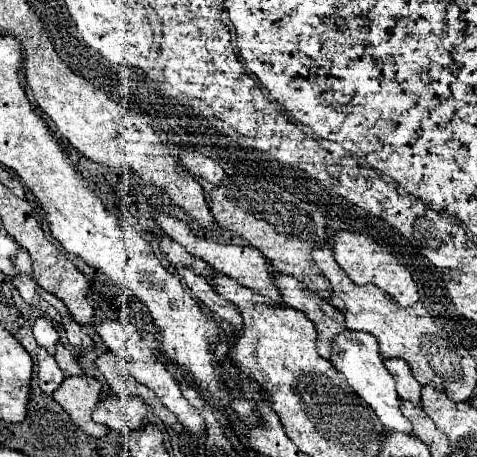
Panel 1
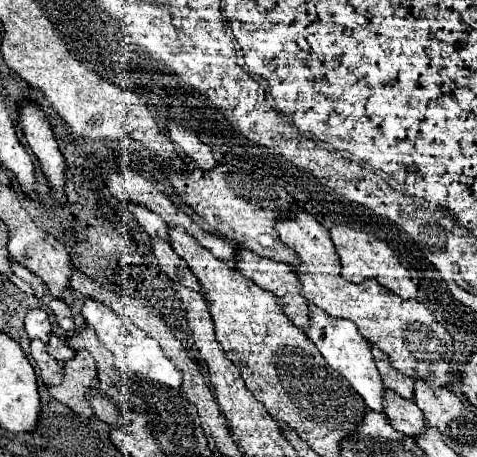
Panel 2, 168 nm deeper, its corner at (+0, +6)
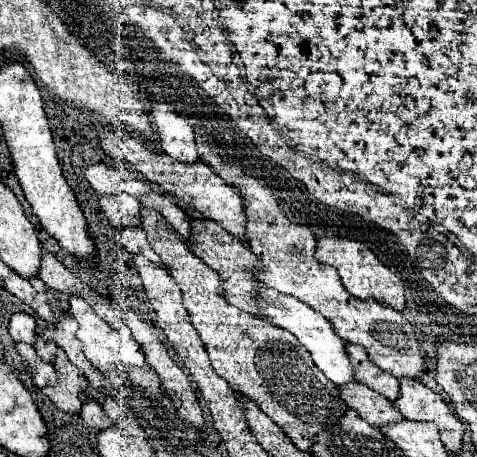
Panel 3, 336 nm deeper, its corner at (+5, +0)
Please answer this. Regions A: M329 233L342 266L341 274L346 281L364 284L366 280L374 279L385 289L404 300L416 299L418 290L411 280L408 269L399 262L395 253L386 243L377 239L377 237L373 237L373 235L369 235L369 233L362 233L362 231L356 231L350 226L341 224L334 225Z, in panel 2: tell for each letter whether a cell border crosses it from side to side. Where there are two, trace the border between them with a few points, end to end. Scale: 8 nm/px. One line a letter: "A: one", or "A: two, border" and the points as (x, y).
A: one

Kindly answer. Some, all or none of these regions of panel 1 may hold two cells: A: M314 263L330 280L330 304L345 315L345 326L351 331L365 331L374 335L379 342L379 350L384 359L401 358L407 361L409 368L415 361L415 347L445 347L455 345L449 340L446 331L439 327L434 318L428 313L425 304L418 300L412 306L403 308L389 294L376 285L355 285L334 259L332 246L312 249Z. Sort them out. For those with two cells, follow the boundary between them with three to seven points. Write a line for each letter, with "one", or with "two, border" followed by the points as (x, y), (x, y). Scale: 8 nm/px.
A: one

